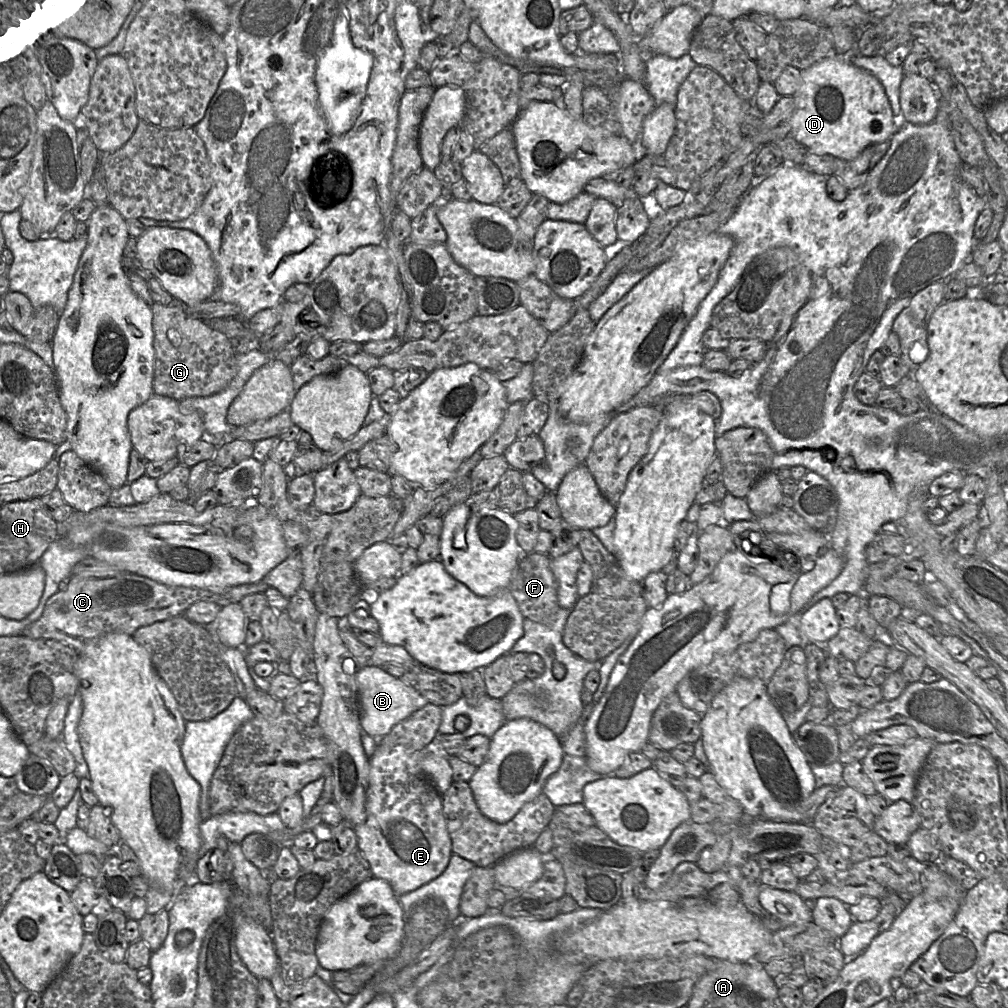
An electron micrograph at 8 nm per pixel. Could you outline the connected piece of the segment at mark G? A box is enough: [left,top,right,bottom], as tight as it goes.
[153,301,237,401]

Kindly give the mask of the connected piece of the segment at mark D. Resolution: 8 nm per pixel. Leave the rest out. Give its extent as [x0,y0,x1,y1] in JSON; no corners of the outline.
[791,56,906,160]

